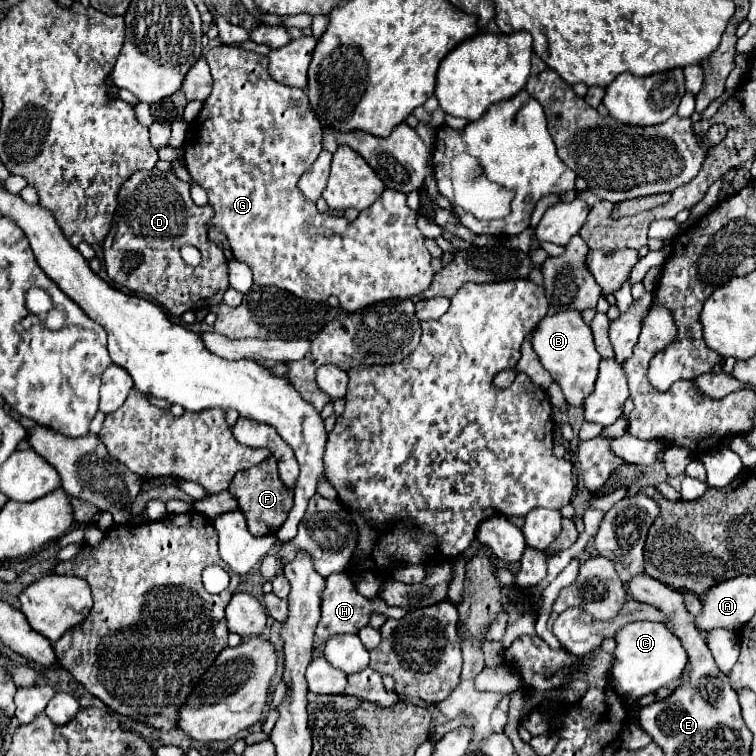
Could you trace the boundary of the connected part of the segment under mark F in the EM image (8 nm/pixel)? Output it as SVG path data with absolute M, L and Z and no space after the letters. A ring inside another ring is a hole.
M270 457L268 461L262 461L260 465L254 465L250 469L244 469L234 475L228 491L236 497L240 511L246 515L246 523L252 535L264 537L274 535L280 525L284 523L284 517L288 517L288 509L292 507L292 491L280 481L276 459Z

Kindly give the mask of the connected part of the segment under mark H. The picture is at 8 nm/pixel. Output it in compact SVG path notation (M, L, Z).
M334 573L334 575L326 577L326 587L324 587L324 591L322 591L322 603L320 603L322 617L320 617L318 627L316 627L316 633L314 633L314 649L322 649L324 643L328 641L328 637L334 637L334 635L340 635L340 633L358 633L362 627L368 625L370 613L376 611L376 609L386 618L394 619L401 619L409 610L384 605L382 599L374 599L374 601L364 599L364 597L356 591L354 583L352 583L344 573Z

